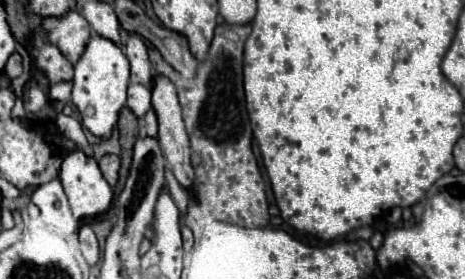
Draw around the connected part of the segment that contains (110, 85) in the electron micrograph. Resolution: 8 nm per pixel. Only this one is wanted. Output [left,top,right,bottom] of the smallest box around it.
[71,33,130,139]

